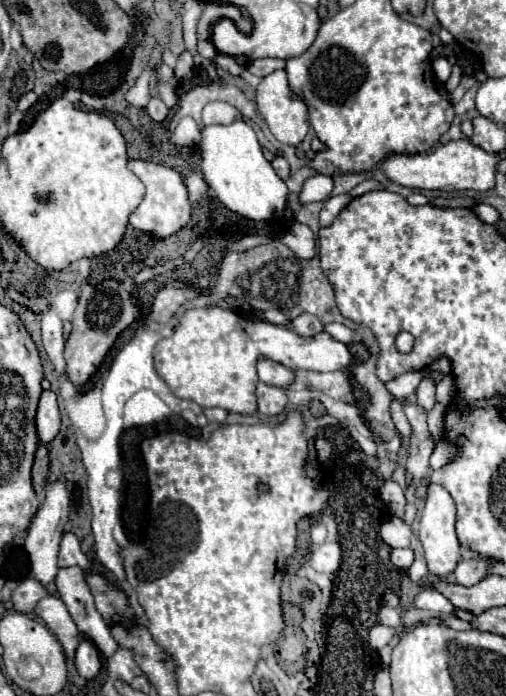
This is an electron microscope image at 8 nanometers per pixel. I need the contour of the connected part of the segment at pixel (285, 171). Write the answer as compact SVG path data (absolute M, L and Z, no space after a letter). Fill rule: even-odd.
M276 156L270 164L272 164L274 172L276 172L282 180L286 180L286 178L288 178L288 174L290 174L290 166L288 166L288 162L284 160L284 156Z

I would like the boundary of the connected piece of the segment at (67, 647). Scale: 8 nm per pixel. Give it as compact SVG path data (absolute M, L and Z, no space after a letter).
M44 596L36 606L36 614L48 624L52 634L58 638L58 642L62 644L62 648L66 652L66 658L72 660L74 652L80 644L80 632L78 632L74 620L70 618L64 602L54 596Z

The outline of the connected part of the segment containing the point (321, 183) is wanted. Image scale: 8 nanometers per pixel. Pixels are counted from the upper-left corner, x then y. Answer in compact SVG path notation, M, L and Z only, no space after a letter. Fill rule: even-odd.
M316 174L312 178L308 178L304 184L302 184L302 190L298 194L298 200L300 204L310 204L310 202L320 202L320 200L326 200L332 192L332 178L326 176L326 174Z

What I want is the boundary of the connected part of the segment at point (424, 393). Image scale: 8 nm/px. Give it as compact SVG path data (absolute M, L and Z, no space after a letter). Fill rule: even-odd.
M426 378L426 380L420 382L420 386L418 386L418 390L416 390L416 404L418 404L424 412L430 412L430 410L434 408L434 404L436 404L434 392L436 392L436 384L434 384L430 378Z

